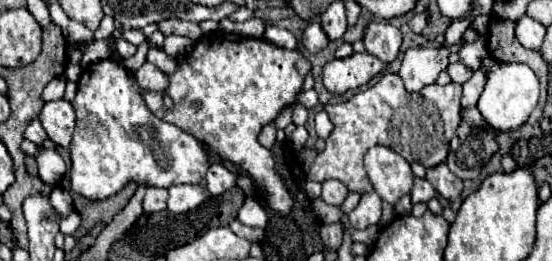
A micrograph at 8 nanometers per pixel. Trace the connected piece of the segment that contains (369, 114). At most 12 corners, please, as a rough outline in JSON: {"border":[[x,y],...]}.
{"border":[[398,74],[326,104],[308,178],[370,192],[364,154],[446,160],[460,84],[412,94]]}

